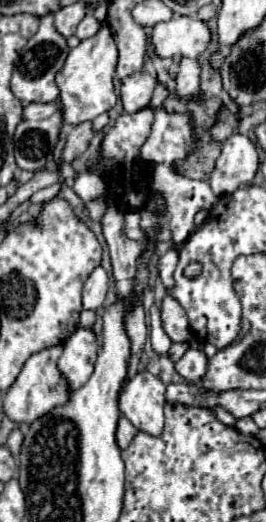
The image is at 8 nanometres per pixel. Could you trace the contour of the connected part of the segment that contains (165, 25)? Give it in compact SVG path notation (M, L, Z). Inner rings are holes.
M173 16L167 22L159 22L153 26L151 42L155 46L157 56L161 58L179 58L201 56L211 42L209 26L191 16Z

